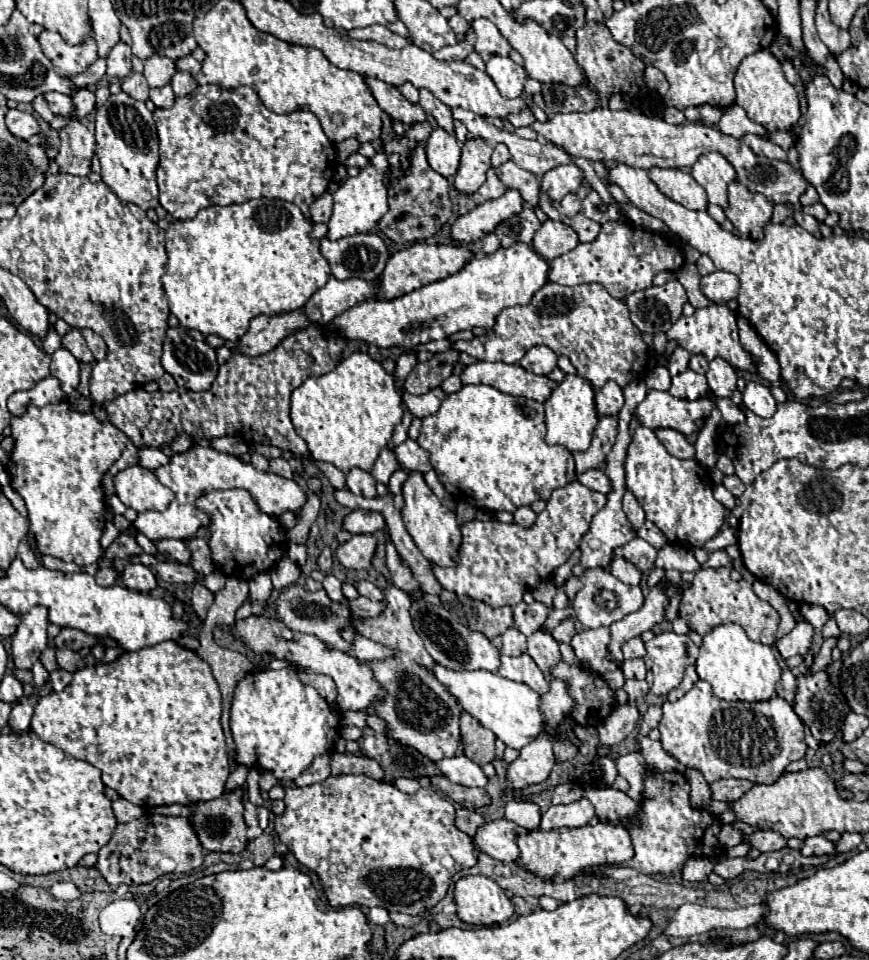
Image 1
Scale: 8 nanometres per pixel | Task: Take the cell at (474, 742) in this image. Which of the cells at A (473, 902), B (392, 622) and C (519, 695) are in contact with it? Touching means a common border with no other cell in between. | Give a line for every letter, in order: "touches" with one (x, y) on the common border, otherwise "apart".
A: apart
B: touches (458, 727)
C: touches (481, 724)

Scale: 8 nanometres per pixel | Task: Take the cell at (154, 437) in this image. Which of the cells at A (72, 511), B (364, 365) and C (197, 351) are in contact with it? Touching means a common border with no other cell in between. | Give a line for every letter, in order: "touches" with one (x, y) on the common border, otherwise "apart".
A: touches (119, 429)
B: touches (290, 405)
C: touches (211, 383)

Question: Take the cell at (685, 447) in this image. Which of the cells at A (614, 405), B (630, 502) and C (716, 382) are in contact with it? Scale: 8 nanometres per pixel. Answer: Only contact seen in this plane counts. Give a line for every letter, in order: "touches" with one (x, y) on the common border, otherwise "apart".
A: apart
B: apart
C: apart

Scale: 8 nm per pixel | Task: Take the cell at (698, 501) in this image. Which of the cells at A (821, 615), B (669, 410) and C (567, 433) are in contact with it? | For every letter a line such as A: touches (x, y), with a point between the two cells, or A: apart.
A: apart
B: touches (648, 427)
C: apart

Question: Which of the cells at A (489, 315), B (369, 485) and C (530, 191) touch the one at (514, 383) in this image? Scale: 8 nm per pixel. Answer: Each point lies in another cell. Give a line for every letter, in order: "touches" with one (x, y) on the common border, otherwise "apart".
A: apart
B: apart
C: apart

